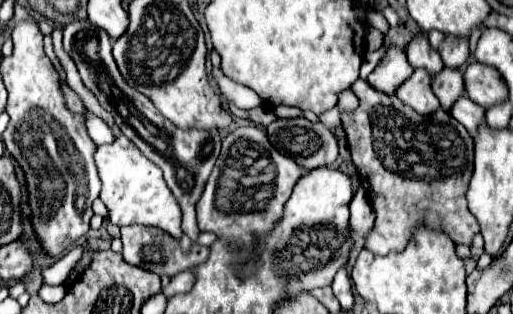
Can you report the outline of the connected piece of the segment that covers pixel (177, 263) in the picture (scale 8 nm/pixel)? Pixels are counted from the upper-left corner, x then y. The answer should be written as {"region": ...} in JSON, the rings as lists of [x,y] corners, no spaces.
{"region":[[[124,226],[122,228],[122,244],[124,244],[122,256],[124,256],[124,260],[128,264],[134,264],[134,266],[140,266],[144,270],[156,272],[160,276],[164,276],[164,274],[174,276],[174,274],[178,274],[182,270],[194,268],[194,266],[202,264],[210,254],[208,246],[192,244],[192,250],[184,256],[184,252],[180,250],[180,244],[178,244],[176,238],[162,232],[160,228],[152,228],[152,226]]]}

